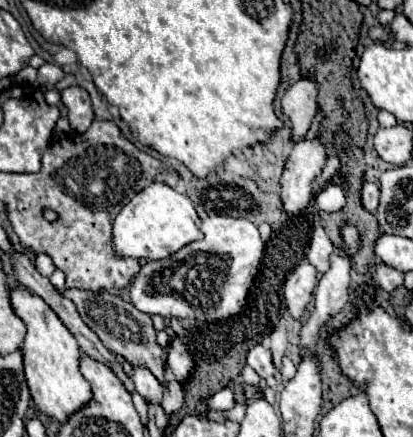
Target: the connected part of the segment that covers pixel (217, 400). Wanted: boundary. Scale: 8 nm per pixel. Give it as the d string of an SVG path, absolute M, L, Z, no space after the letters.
M225 387L225 389L221 389L209 397L209 409L221 411L221 409L233 409L233 405L235 405L235 399L233 399L231 387Z

